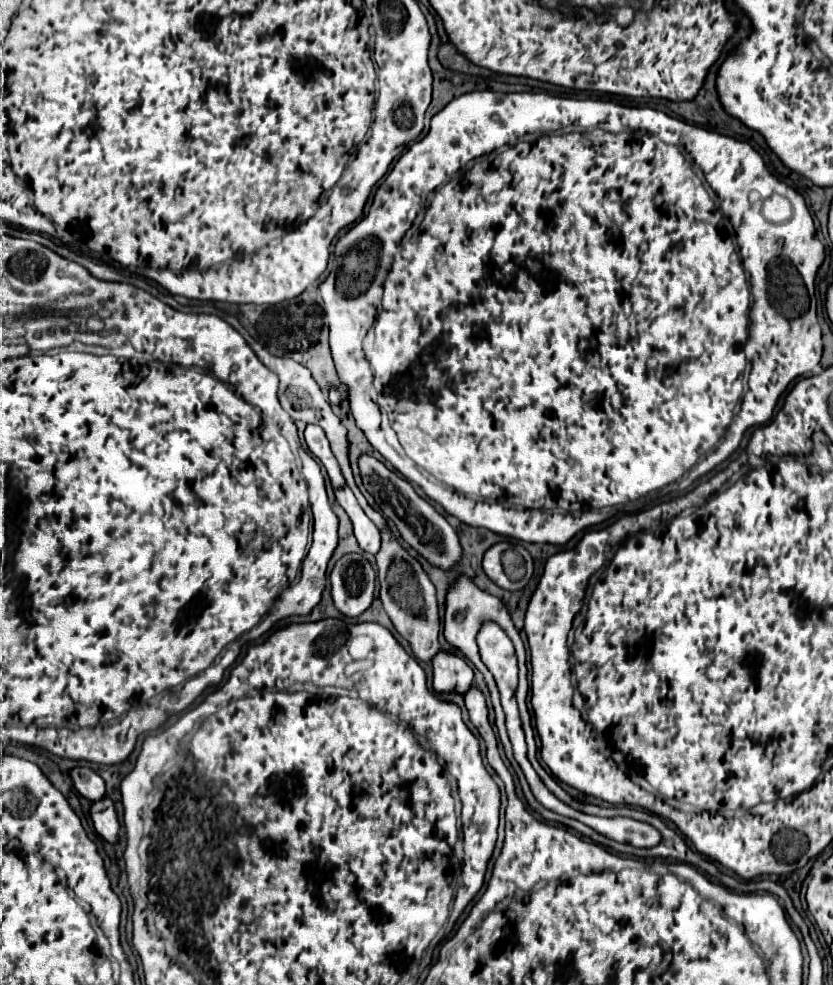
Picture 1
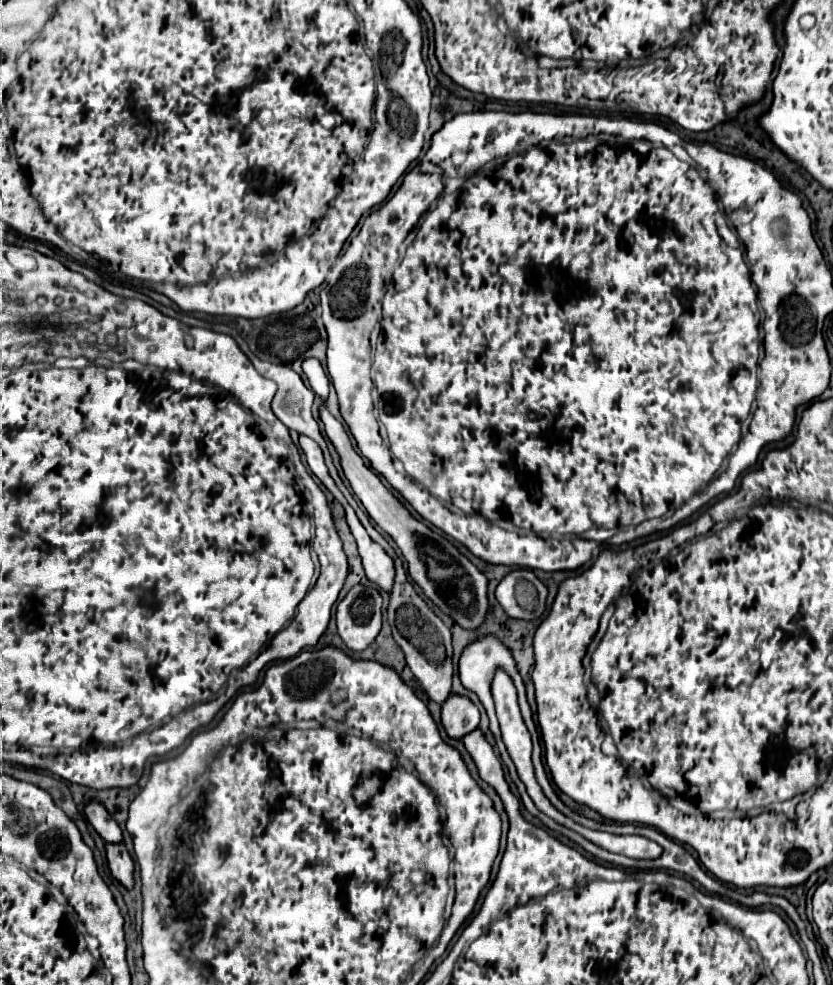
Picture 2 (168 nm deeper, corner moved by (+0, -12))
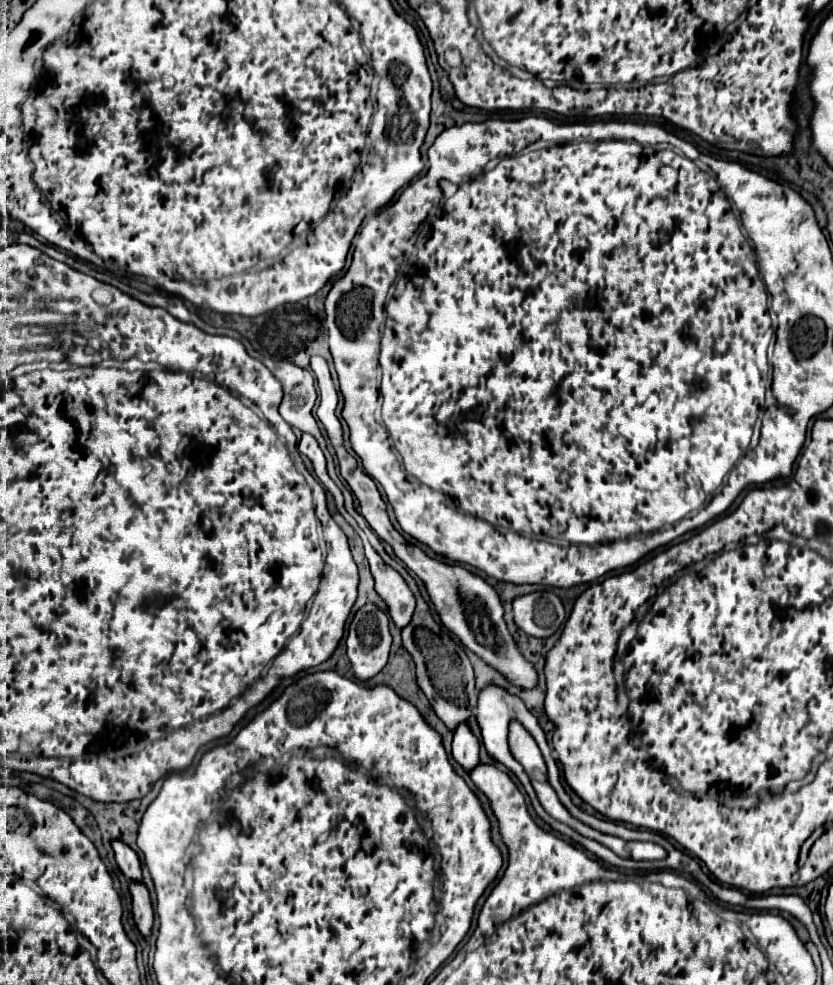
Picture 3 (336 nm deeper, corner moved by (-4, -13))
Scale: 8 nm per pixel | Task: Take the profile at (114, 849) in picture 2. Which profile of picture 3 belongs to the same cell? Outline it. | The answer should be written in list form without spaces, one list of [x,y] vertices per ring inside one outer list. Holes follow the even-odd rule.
[[[130,883],[130,893],[132,893],[134,921],[136,921],[142,937],[148,939],[150,933],[152,933],[152,923],[154,923],[154,913],[152,913],[148,889],[146,889],[144,883]]]

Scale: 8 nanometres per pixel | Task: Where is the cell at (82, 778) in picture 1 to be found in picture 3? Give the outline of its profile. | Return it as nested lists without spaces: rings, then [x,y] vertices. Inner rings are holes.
[[[120,841],[112,843],[114,853],[116,853],[116,863],[120,867],[120,871],[134,883],[142,883],[142,869],[140,869],[140,859],[138,855],[128,847],[122,845]]]

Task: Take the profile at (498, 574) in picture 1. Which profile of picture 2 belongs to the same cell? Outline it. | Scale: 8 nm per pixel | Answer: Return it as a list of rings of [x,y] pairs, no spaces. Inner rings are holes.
[[[512,570],[510,574],[506,574],[500,584],[496,586],[496,600],[500,602],[500,606],[506,610],[508,616],[512,618],[524,618],[524,620],[532,620],[536,616],[540,616],[540,612],[528,612],[528,610],[522,610],[514,598],[514,584],[524,578],[524,574],[520,570]]]

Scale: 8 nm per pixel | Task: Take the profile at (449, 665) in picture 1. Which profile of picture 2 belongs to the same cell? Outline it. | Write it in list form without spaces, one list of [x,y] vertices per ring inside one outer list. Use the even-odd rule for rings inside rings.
[[[450,692],[442,702],[442,724],[450,738],[462,738],[480,724],[480,712],[468,696]]]

